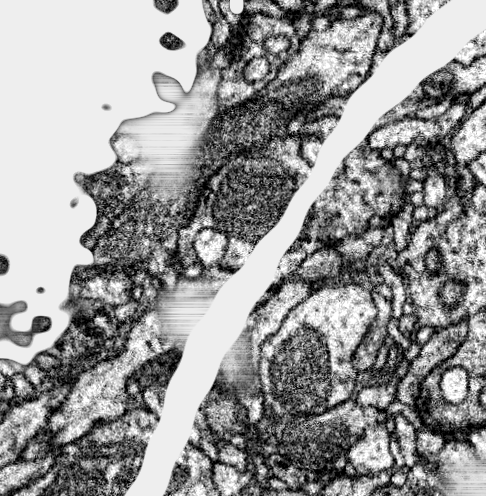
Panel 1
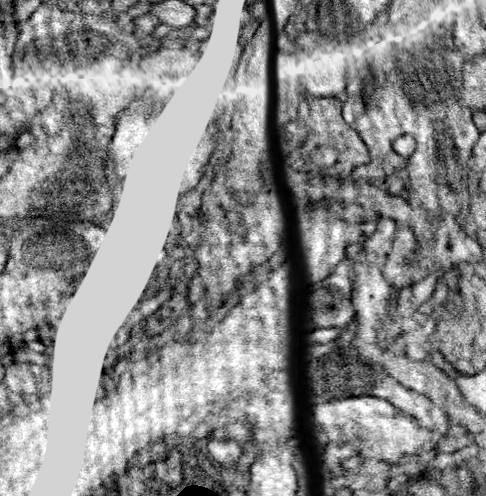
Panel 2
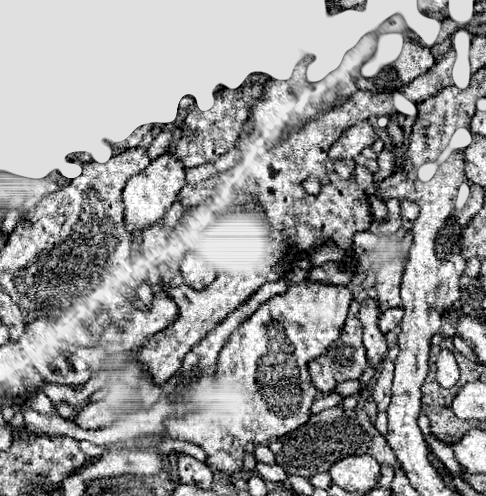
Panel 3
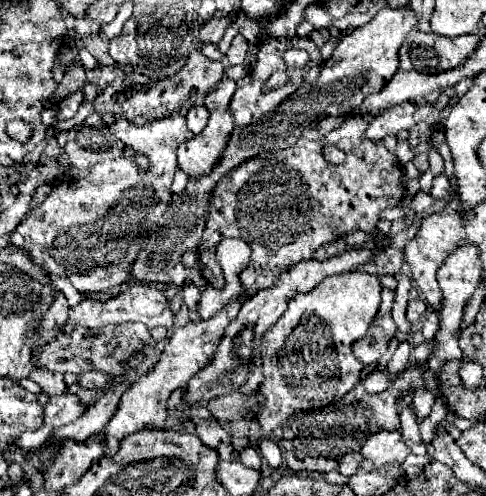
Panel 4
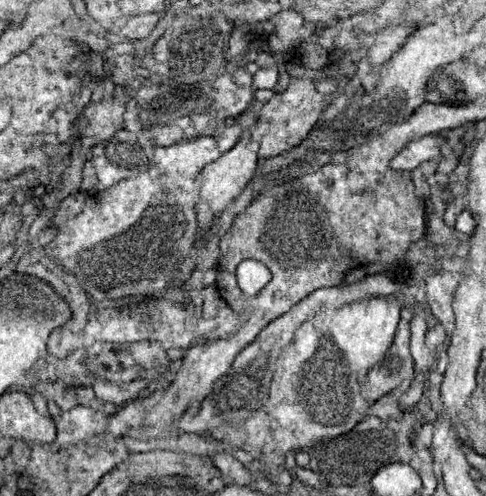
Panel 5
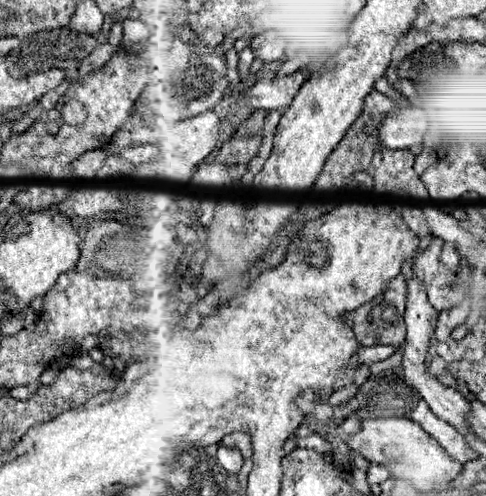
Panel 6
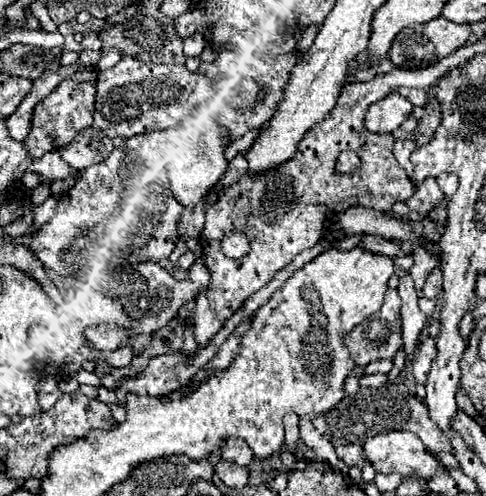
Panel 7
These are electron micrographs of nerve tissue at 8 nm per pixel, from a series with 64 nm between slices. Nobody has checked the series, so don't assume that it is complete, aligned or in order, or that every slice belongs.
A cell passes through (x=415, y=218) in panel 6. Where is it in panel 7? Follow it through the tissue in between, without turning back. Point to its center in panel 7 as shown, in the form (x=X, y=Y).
(x=376, y=245)

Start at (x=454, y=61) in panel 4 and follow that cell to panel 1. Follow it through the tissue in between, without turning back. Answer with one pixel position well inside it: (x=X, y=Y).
(x=445, y=79)

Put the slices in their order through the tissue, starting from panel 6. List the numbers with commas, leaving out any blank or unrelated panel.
6, 2, 7, 3, 5, 4, 1

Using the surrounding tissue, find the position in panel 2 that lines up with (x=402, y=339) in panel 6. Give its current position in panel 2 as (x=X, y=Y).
(x=350, y=320)

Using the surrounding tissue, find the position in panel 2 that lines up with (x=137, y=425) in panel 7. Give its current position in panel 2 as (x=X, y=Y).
(x=128, y=403)

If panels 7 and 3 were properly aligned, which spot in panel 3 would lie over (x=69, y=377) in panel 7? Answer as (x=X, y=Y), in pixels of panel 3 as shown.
(x=31, y=404)

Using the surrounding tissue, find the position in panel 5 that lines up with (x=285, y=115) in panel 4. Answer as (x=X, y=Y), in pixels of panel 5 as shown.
(x=312, y=141)

